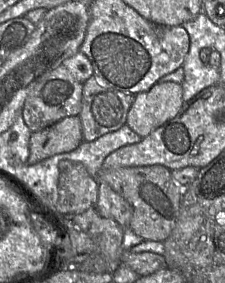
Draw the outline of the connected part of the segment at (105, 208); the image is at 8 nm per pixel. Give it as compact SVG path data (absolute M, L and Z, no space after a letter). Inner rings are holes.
M98 182L98 213L116 221L123 228L128 228L133 208L121 195L115 192L106 182Z

